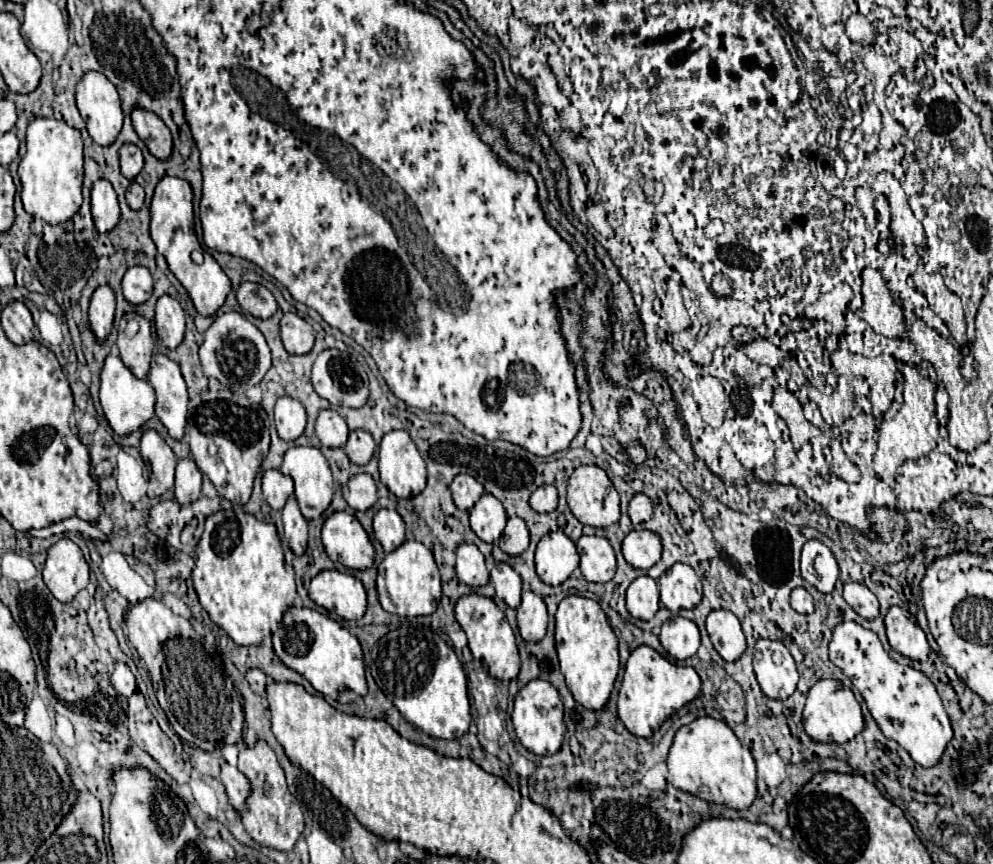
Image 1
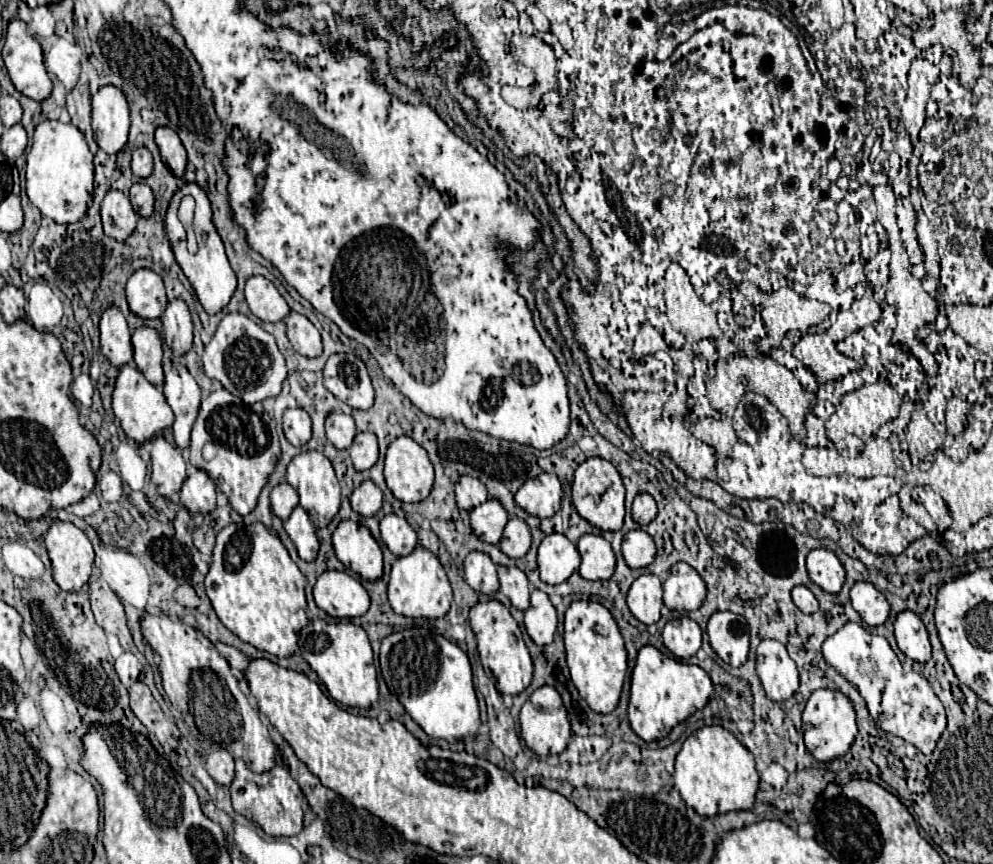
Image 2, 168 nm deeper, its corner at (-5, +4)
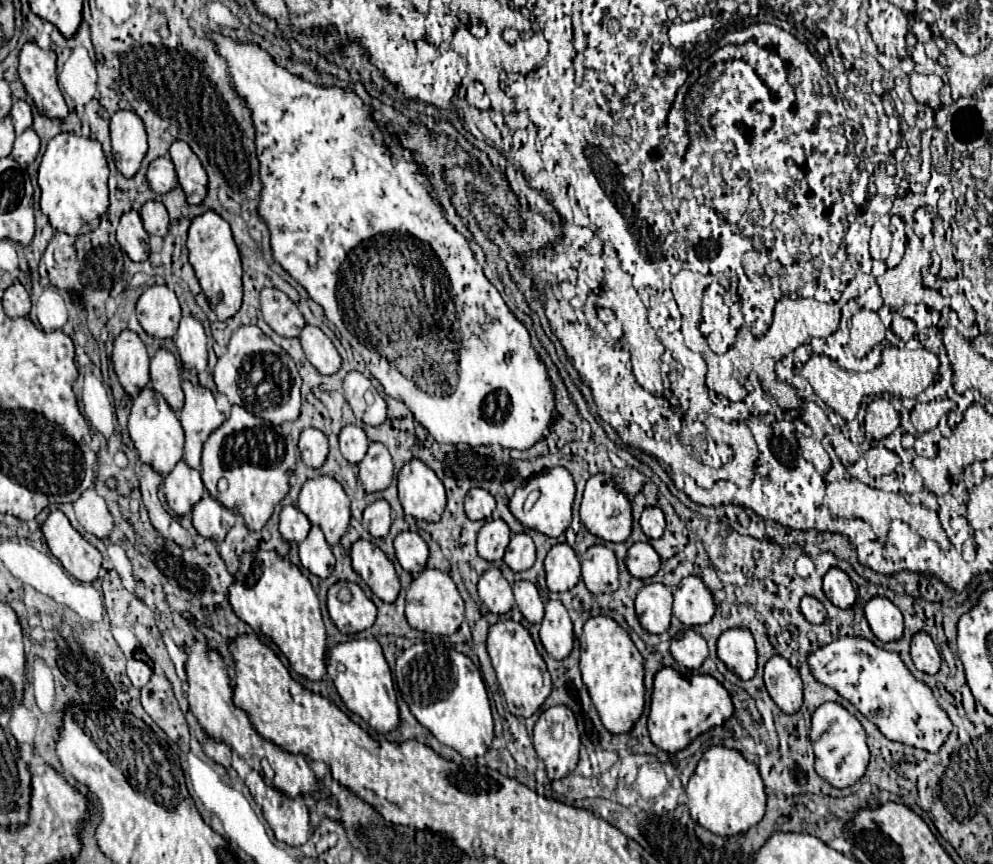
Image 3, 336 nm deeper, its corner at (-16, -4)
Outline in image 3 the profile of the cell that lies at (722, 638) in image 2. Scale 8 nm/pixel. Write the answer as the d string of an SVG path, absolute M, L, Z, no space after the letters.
M728 629L718 639L718 659L742 681L756 673L756 645L748 629Z

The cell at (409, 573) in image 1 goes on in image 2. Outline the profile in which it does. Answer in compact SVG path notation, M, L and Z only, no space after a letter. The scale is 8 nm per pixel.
M417 545L409 555L395 559L395 563L391 565L387 595L393 611L397 611L399 615L425 617L425 619L443 617L449 611L449 603L453 599L453 591L443 565L429 549L421 545Z

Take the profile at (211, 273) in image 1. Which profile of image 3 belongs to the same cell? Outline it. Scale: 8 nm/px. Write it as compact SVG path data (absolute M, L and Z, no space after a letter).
M206 211L204 215L196 217L188 231L188 251L190 263L196 271L200 287L212 311L218 315L220 321L236 315L236 311L242 305L242 265L238 247L232 239L230 225L224 219L220 219L220 215L216 215L214 211Z

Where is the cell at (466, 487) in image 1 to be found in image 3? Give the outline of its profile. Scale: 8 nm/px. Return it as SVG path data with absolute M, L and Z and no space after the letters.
M472 489L466 495L466 515L472 521L480 521L480 519L492 519L492 511L496 507L496 501L492 499L492 495L484 489Z

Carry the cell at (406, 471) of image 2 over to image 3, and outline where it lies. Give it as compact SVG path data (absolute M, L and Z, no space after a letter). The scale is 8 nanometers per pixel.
M412 459L402 467L398 497L404 513L418 521L438 521L446 507L444 485L428 465L420 463L420 459Z

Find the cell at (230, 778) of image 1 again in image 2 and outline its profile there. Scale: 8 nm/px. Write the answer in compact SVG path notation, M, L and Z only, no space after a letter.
M217 749L205 757L205 767L215 783L231 785L235 779L235 761L227 749Z

